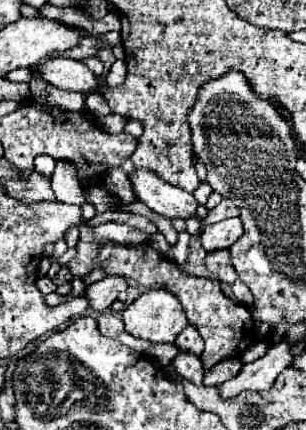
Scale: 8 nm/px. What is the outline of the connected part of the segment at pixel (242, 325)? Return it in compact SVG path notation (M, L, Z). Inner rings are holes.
M104 241L98 247L98 257L94 259L94 267L102 267L106 275L128 277L134 279L138 285L162 287L172 295L176 295L186 311L188 323L198 329L198 333L206 343L204 353L200 355L204 369L212 369L216 363L224 359L240 357L246 351L246 347L250 347L256 341L256 329L250 311L244 305L228 299L218 287L218 281L214 277L196 277L182 271L176 263L160 255L148 241L140 245L120 245Z

